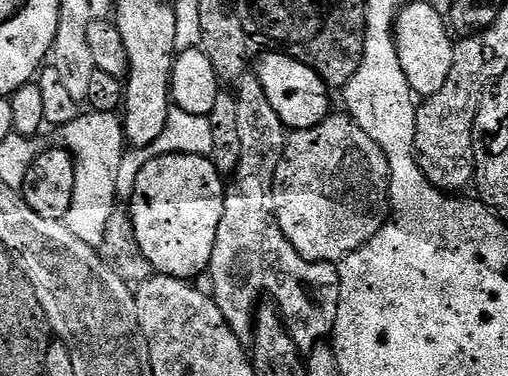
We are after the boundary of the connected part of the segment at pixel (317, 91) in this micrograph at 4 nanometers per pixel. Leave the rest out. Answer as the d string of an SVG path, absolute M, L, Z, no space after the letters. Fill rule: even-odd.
M265 54L256 59L255 73L259 84L263 84L263 92L267 92L267 100L271 100L271 108L279 112L279 120L290 131L310 130L330 117L329 94L331 88L311 67L293 59L290 54Z

